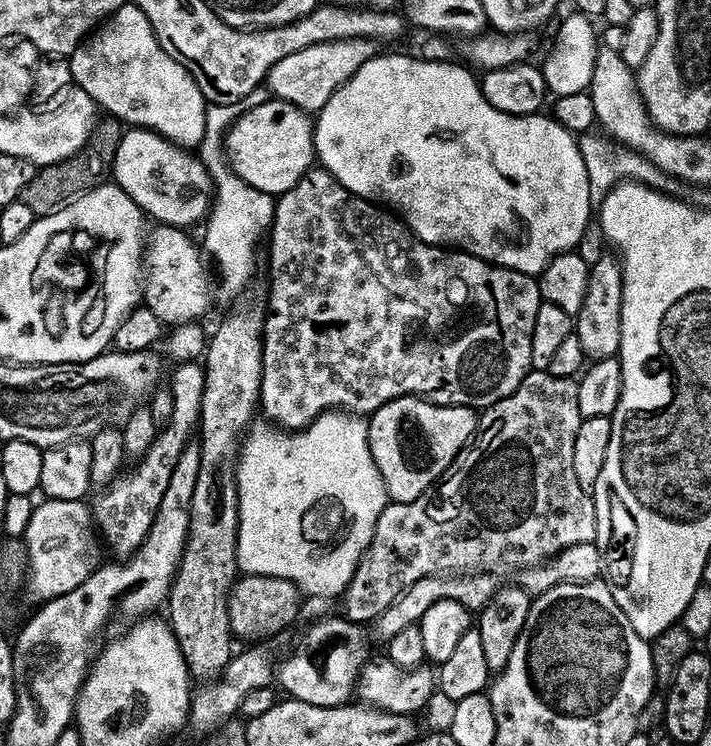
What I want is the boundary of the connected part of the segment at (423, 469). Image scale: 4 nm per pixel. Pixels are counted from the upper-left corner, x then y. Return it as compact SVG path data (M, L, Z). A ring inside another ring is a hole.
M418 395L386 402L367 421L370 454L393 504L414 502L437 483L465 451L478 427L473 409L461 404L437 404L435 399Z

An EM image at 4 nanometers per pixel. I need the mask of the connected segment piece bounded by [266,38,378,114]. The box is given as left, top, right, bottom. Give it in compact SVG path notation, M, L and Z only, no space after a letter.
M350 38L349 40L331 40L306 46L294 54L286 54L282 62L274 62L268 71L266 88L277 100L285 100L298 106L303 112L319 114L326 102L367 60L377 55L378 48L371 40Z

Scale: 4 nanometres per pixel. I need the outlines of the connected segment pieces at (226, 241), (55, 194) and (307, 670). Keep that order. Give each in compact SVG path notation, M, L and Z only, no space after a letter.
M263 87L255 88L250 94L246 94L246 98L242 98L236 104L208 104L205 110L205 134L204 139L198 147L199 159L204 161L205 168L208 169L208 175L211 183L216 184L216 197L211 197L210 211L206 217L206 225L208 229L204 232L204 244L202 240L202 248L205 253L216 263L216 268L220 271L220 288L218 284L218 292L227 298L236 298L249 287L252 275L256 272L256 247L260 244L260 239L265 239L266 233L269 231L272 223L272 215L276 209L274 197L266 194L262 190L254 190L254 186L250 186L246 182L242 182L242 178L238 178L238 174L232 172L231 166L224 154L222 141L228 134L228 129L232 127L232 122L237 120L240 115L247 112L249 108L258 106L266 99L266 92Z
M107 117L97 121L82 150L62 162L39 167L33 180L22 190L20 198L26 206L30 207L31 212L39 218L47 216L59 207L63 207L74 197L92 191L97 184L105 183L107 176L111 173L121 135L122 124L119 120Z
M336 616L310 625L297 642L296 649L281 662L280 672L278 668L279 687L284 687L291 699L333 708L353 695L356 677L365 660L369 659L370 652L364 645L365 629Z

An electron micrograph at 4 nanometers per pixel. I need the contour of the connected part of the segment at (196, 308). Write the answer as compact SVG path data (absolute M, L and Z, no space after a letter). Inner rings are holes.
M156 226L153 229L142 261L143 307L154 310L164 326L199 321L202 318L199 316L206 315L212 304L212 292L214 296L213 285L212 288L208 285L208 276L204 273L205 257L197 241L195 244L185 229L171 226Z

